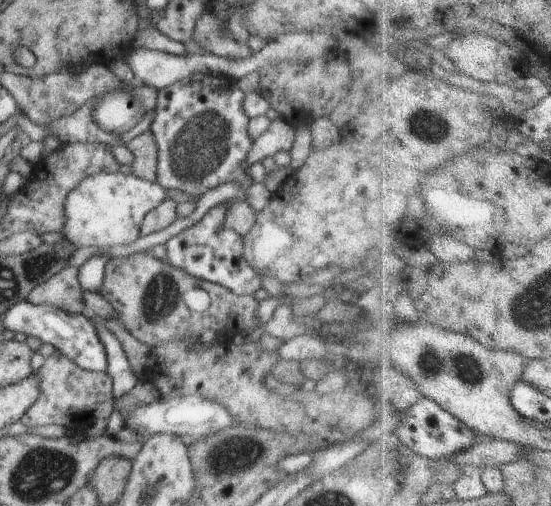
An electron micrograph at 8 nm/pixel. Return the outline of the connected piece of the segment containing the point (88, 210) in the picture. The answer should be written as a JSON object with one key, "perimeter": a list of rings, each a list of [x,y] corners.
{"perimeter":[[[94,173],[82,179],[66,196],[62,233],[67,243],[76,248],[130,244],[140,236],[148,211],[166,199],[170,198],[164,187],[157,182],[150,183],[149,180],[138,178],[134,173]]]}

